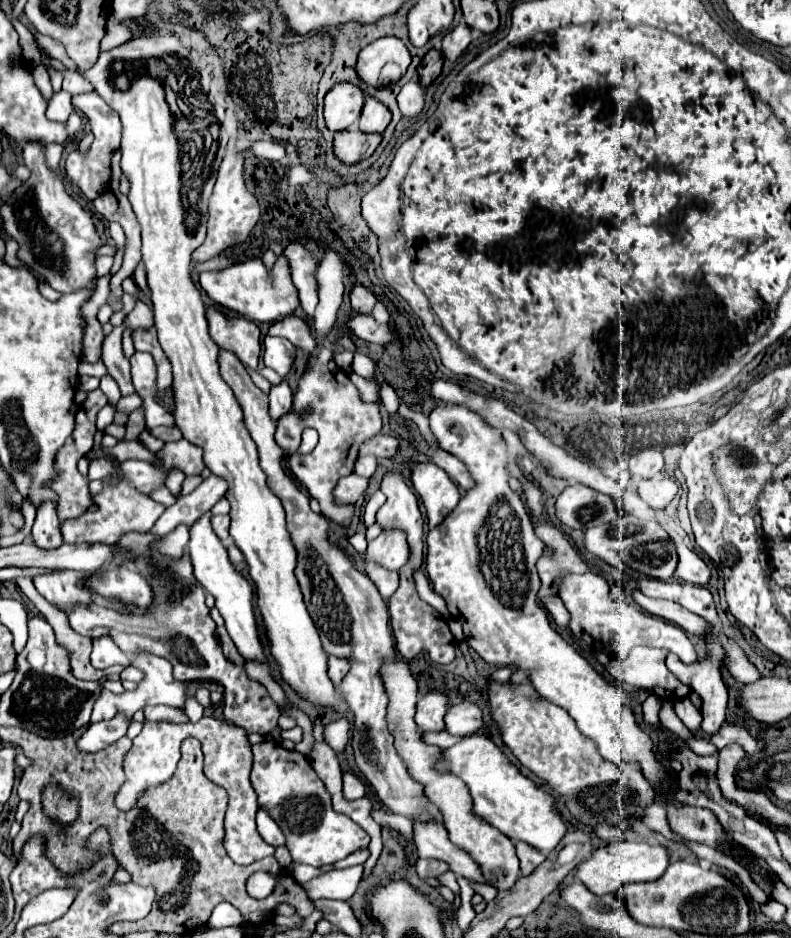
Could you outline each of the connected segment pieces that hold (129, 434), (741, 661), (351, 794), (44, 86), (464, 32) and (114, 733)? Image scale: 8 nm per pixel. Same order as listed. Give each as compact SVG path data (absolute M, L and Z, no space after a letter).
M136 410L136 412L132 412L130 414L130 418L128 418L128 424L126 424L126 438L138 438L138 434L144 430L146 426L144 426L144 414L142 414L142 410Z
M724 640L724 650L726 650L726 668L730 670L730 674L742 682L754 682L756 678L760 678L758 670L750 664L750 660L746 658L746 654L740 650L740 646L732 640Z
M352 772L344 774L344 790L342 792L344 792L344 798L348 798L348 800L356 800L356 798L366 796L364 784Z
M33 65L32 76L34 78L36 86L38 86L44 98L49 102L54 91L45 66Z
M466 24L456 26L454 30L450 30L444 38L442 38L442 56L444 60L454 62L470 44L470 30L466 28Z
M120 716L108 722L98 722L98 724L90 722L90 726L82 732L84 736L78 738L78 748L82 748L82 752L102 750L112 742L116 742L118 738L122 738L126 730L128 730L128 722L126 718L120 718Z

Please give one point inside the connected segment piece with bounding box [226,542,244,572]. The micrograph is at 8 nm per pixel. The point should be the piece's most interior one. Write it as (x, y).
(236, 558)

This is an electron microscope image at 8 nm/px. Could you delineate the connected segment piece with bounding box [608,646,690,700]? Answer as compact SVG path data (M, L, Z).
M636 646L624 658L612 658L608 664L608 672L634 688L650 690L662 700L676 700L690 694L690 686L682 684L668 668L666 668L668 650L664 648L648 648Z

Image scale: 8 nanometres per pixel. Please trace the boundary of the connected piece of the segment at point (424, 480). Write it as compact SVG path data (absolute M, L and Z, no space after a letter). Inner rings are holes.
M410 462L410 480L414 490L422 496L428 514L428 526L438 526L458 504L458 486L432 462Z

